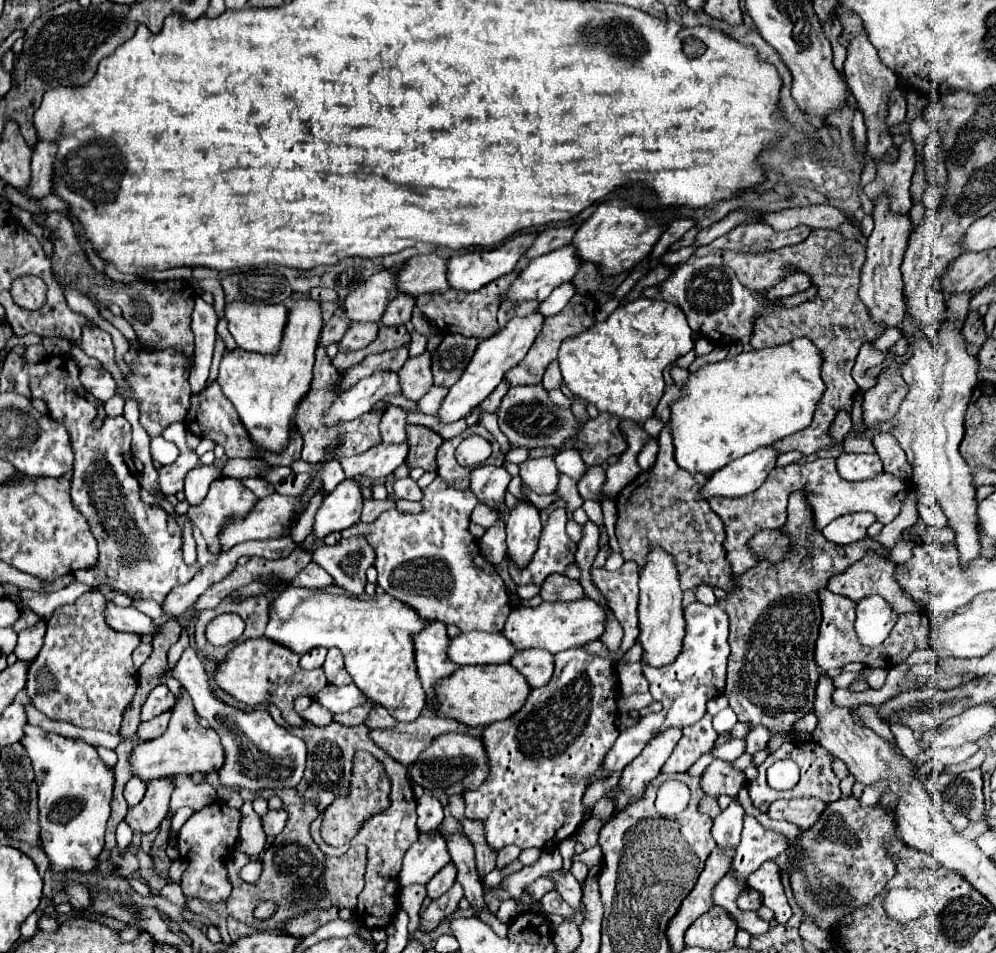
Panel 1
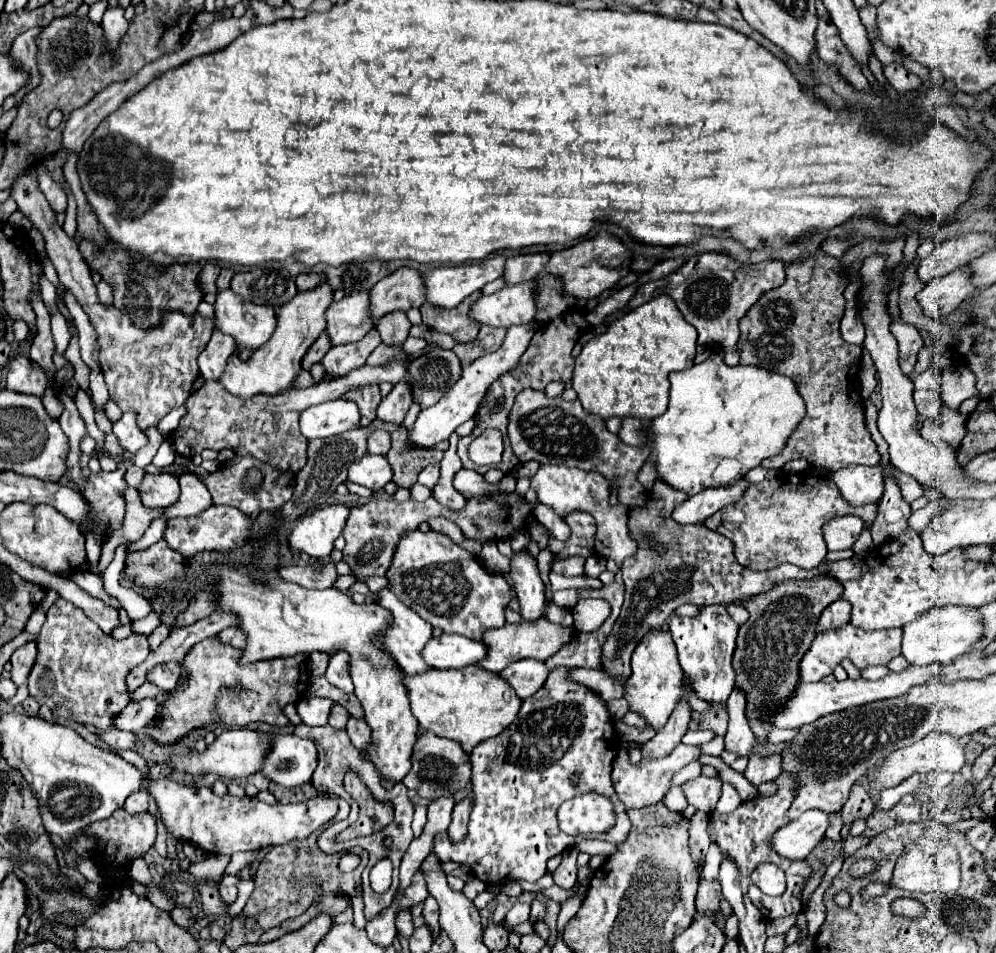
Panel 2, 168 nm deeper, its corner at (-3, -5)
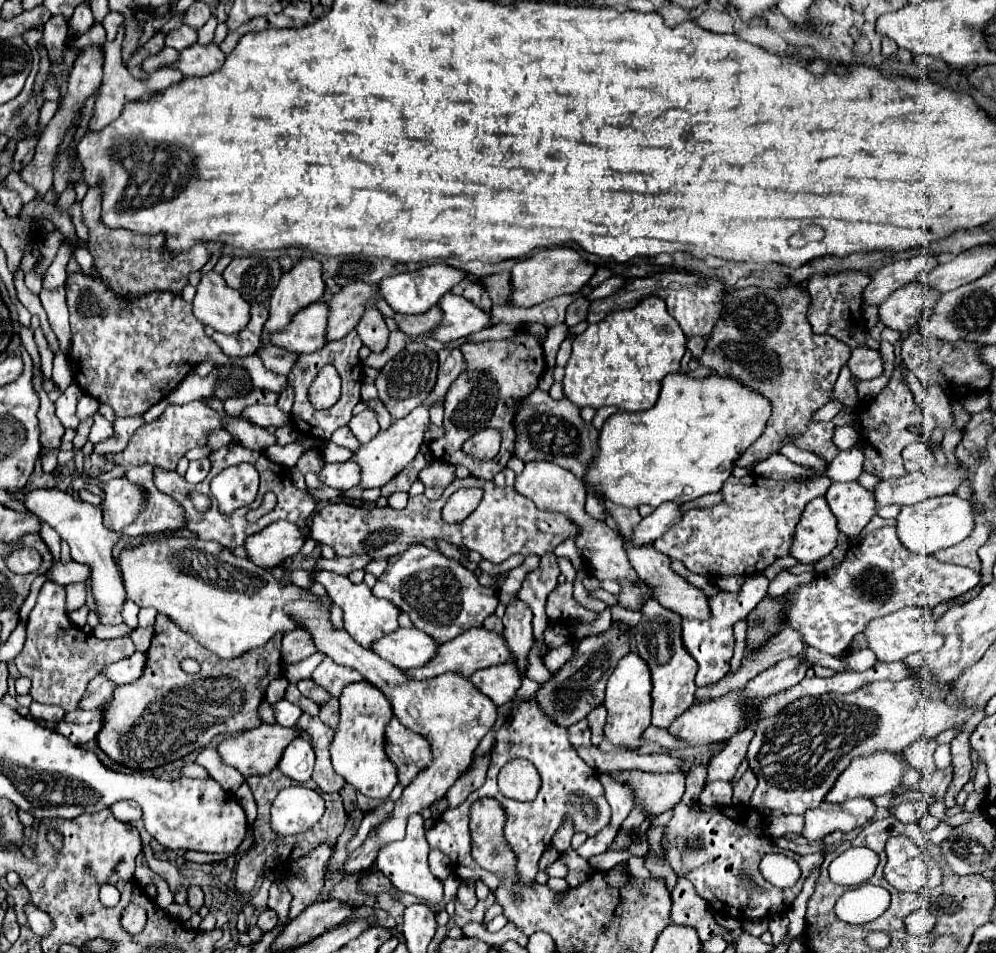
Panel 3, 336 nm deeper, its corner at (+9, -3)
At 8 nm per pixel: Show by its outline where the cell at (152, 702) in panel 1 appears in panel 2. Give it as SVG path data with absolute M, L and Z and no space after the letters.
M145 698L141 702L131 702L127 708L119 714L119 720L115 720L115 726L119 730L139 732L147 724L151 724L159 712L161 702L157 698Z

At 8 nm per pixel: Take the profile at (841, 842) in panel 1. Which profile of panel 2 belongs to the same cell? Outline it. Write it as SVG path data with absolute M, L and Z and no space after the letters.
M869 882L863 890L861 890L861 898L863 900L873 900L877 896L883 896L891 886L889 884L879 884L879 882Z

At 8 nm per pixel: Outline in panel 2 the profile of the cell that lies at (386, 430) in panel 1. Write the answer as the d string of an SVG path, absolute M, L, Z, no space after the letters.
M375 430L369 440L367 440L367 448L371 454L381 454L385 456L391 450L391 436L387 430Z

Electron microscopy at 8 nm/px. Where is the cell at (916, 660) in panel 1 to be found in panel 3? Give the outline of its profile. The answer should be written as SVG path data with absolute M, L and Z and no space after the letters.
M863 648L863 650L857 650L857 652L841 654L841 662L845 664L845 668L849 668L849 672L863 672L863 670L875 666L877 658L875 658L875 654L867 652Z

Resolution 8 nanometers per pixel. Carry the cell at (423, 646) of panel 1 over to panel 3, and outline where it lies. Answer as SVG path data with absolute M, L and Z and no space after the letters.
M317 570L313 574L313 580L319 582L327 590L327 596L333 600L333 604L337 604L343 610L343 628L355 638L357 644L367 648L371 642L375 642L375 638L381 638L383 634L389 634L391 630L399 628L397 606L393 606L385 598L373 596L373 592L363 582L353 584L347 576L339 576L339 574L333 574L327 570Z

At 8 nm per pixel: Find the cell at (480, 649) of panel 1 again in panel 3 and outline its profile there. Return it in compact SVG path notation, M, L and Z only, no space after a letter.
M397 628L391 634L381 636L371 644L371 650L393 666L407 670L415 666L423 666L435 656L435 642L427 638L421 630L415 628Z

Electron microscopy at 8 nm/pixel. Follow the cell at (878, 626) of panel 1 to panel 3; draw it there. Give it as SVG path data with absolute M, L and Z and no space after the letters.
M893 526L873 530L847 550L847 556L839 566L817 574L815 580L805 586L789 588L783 596L785 606L781 608L785 628L797 630L801 642L807 646L839 656L849 650L853 638L873 618L887 616L905 606L933 608L979 584L979 572L939 562L935 556L909 552L897 540Z

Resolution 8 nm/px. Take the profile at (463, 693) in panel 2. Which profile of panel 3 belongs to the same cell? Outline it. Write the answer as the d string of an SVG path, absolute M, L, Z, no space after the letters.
M321 596L319 600L291 600L285 604L285 614L291 616L297 626L307 630L315 642L315 648L323 652L325 656L333 658L341 666L349 666L365 676L367 682L377 686L385 696L389 696L393 716L415 734L423 736L433 754L433 762L417 774L409 782L409 786L403 788L403 796L395 802L393 816L375 830L375 834L369 834L367 840L351 852L351 856L345 860L343 866L337 870L343 876L359 874L367 870L375 862L375 850L379 850L379 842L395 842L405 838L405 822L409 814L421 814L427 810L433 802L441 800L447 790L459 780L459 776L467 770L471 764L473 752L479 746L481 738L491 730L491 726L497 720L497 708L495 704L485 696L479 694L479 690L473 690L471 682L459 674L441 674L437 678L429 678L423 682L411 682L403 670L395 670L389 662L383 662L383 658L375 658L371 650L359 646L345 630L337 630L331 624L331 600L327 596Z

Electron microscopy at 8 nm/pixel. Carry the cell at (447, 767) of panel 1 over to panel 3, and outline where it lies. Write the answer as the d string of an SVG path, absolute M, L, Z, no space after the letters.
M391 718L385 730L385 752L397 766L399 784L407 786L423 766L431 764L431 750L425 738L407 730L397 718Z

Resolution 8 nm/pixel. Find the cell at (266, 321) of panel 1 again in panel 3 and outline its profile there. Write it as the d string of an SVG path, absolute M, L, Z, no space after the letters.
M211 270L201 276L193 298L193 314L221 334L237 334L249 322L249 304L227 286L221 274Z

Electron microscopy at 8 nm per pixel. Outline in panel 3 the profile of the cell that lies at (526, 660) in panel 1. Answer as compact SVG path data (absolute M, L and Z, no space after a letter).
M511 662L477 670L469 680L479 692L491 698L495 706L509 702L521 686L521 674L515 672L515 666L511 666Z

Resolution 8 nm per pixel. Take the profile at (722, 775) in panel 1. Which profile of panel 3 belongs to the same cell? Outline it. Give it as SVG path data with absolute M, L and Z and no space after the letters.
M627 770L627 772L611 772L615 782L623 782L631 788L635 804L643 806L643 814L647 818L655 818L675 804L681 802L685 792L685 778L679 772L641 772L641 770Z

